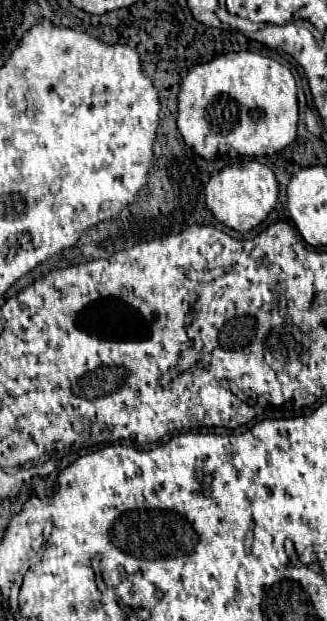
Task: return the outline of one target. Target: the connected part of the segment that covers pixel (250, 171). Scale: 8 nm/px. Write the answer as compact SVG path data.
M258 161L230 165L220 173L216 173L206 185L206 207L212 211L216 221L238 233L246 233L258 227L276 207L276 201L278 201L278 181L274 173Z

